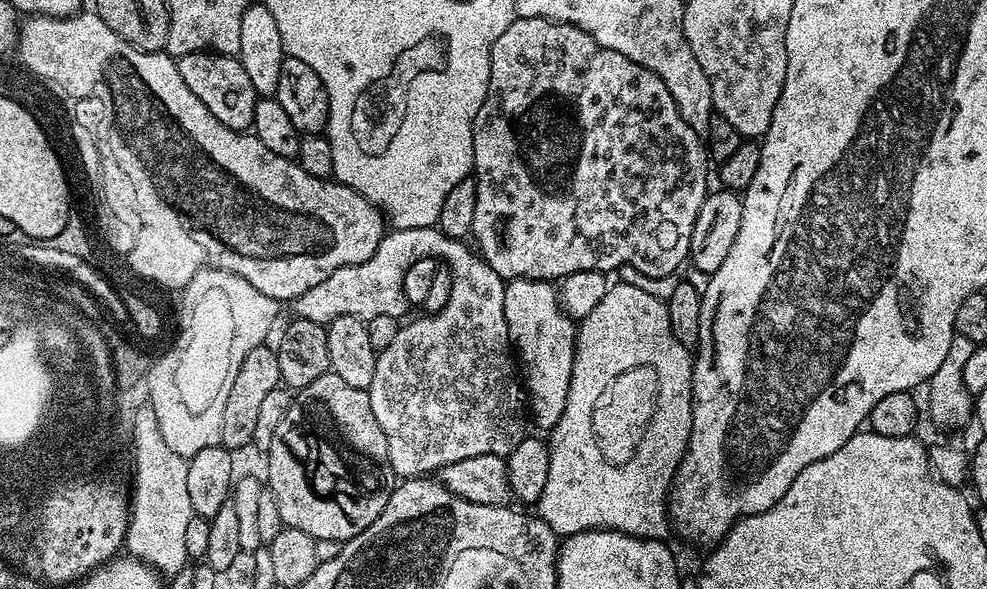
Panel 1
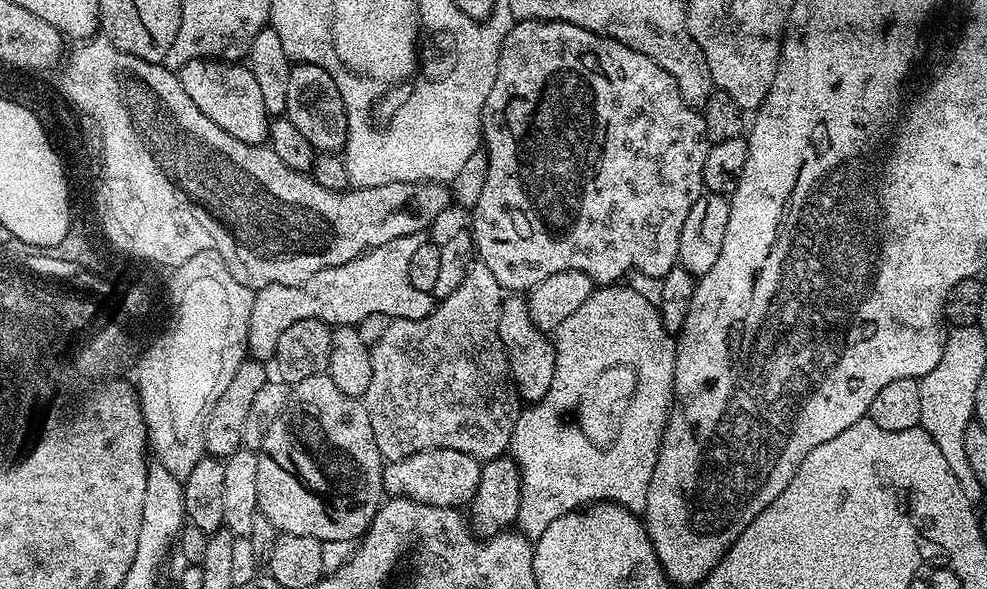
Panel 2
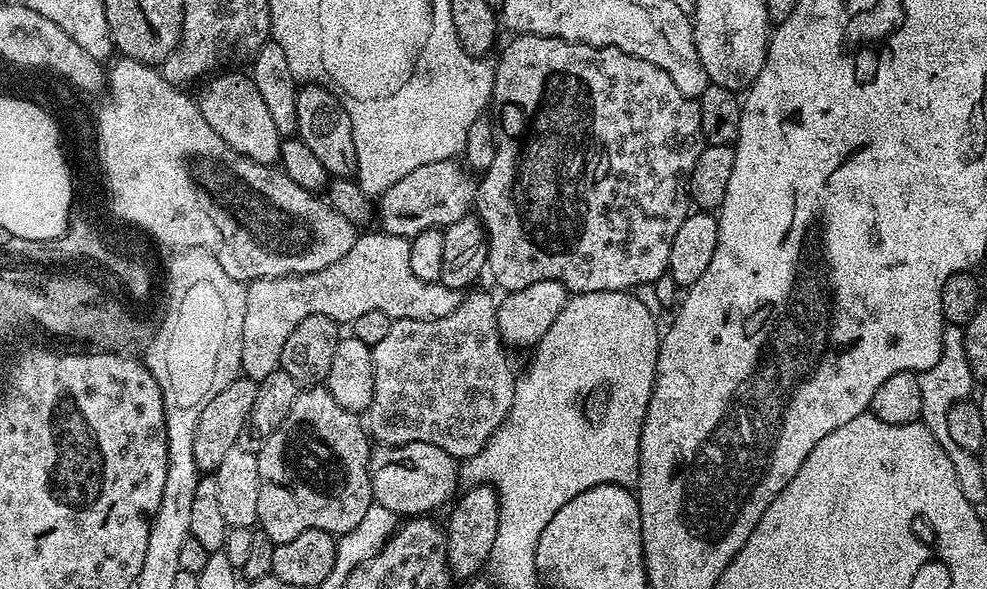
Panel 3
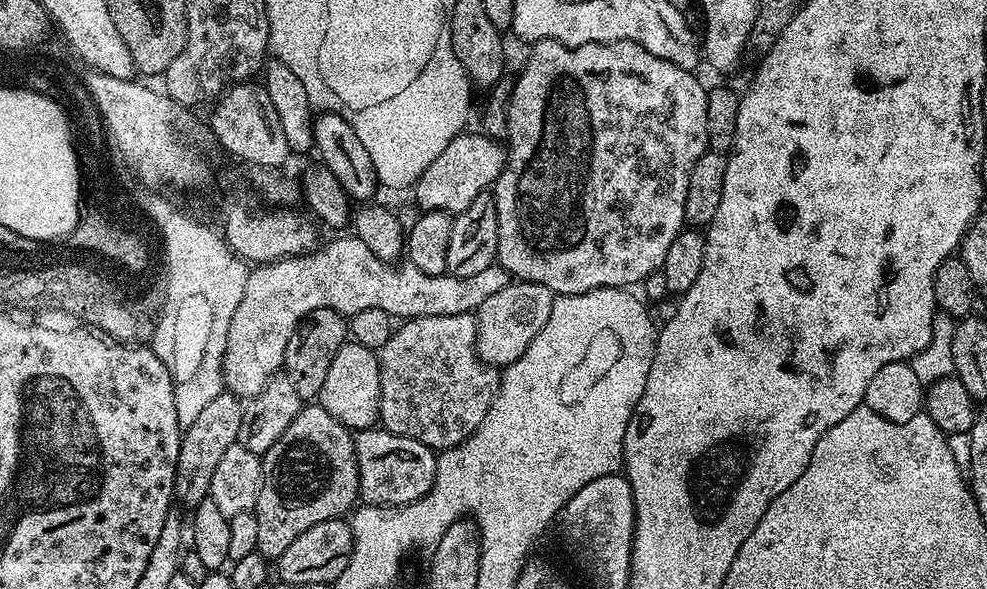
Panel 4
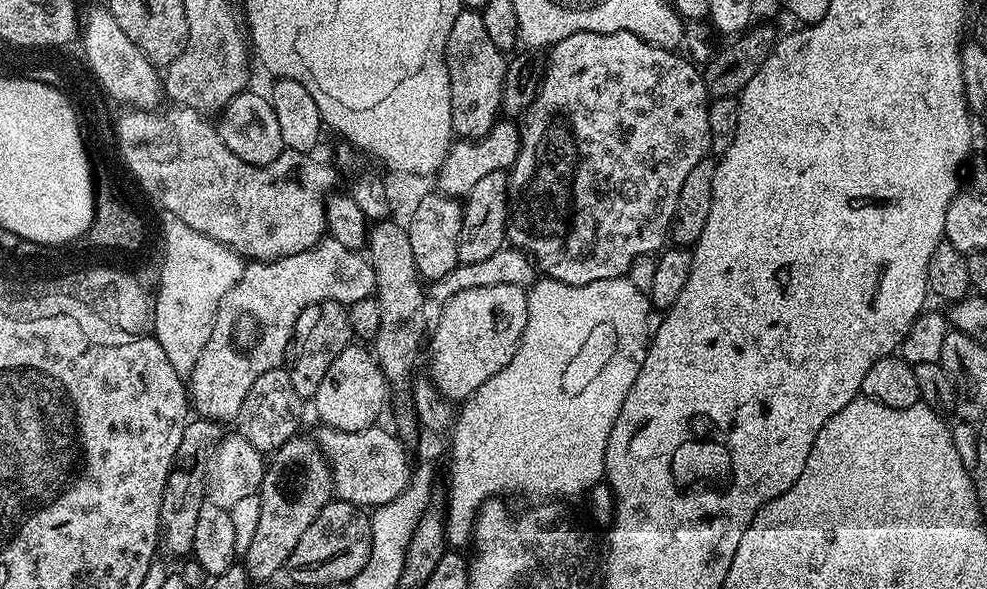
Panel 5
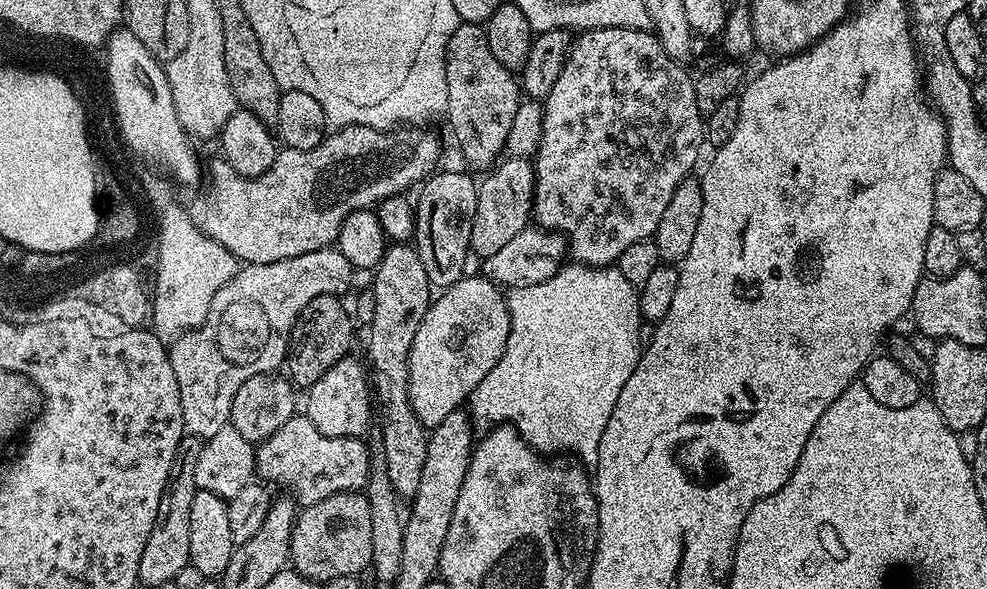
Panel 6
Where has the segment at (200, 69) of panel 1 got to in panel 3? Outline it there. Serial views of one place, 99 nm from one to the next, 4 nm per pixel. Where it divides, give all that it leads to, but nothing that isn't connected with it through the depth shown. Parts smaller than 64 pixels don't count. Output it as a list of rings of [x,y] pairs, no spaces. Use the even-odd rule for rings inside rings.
[[[240,70],[221,71],[203,85],[205,88],[198,95],[202,118],[206,118],[218,138],[222,138],[226,146],[238,150],[238,154],[259,164],[275,165],[280,159],[282,139],[278,126],[274,126],[274,118],[270,118],[270,110],[266,110],[266,102],[262,102],[262,94],[258,94],[258,86],[254,86],[251,75],[244,73],[243,76],[236,71]]]

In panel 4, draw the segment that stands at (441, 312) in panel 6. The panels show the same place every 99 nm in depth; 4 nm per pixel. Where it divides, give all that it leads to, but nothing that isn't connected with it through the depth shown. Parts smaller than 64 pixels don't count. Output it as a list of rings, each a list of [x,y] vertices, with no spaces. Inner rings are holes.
[[[510,282],[505,288],[498,290],[498,294],[486,298],[486,302],[482,302],[482,306],[475,309],[474,312],[476,317],[476,353],[480,355],[481,360],[503,370],[518,358],[522,358],[522,354],[526,354],[530,342],[534,342],[538,330],[542,330],[542,326],[546,326],[546,318],[550,318],[553,299],[554,293],[550,289],[534,282]]]

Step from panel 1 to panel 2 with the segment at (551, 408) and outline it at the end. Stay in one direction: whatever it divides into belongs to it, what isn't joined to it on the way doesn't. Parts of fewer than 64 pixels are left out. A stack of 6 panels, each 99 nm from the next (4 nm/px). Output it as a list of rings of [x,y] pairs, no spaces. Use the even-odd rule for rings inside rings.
[[[512,294],[505,299],[498,318],[498,334],[508,355],[512,381],[516,383],[516,392],[520,395],[521,401],[529,405],[539,404],[542,398],[546,398],[550,382],[554,382],[556,349],[549,333],[541,330],[532,320],[528,301],[523,295]]]

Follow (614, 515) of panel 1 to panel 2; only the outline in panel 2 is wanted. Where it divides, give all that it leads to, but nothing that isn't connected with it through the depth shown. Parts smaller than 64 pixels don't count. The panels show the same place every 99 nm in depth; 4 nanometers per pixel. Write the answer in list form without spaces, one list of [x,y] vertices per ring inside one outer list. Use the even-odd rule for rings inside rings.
[[[624,286],[597,287],[592,296],[556,328],[554,382],[550,382],[546,398],[521,411],[514,426],[510,455],[520,467],[524,482],[516,524],[533,542],[550,522],[589,504],[620,504],[637,514],[643,513],[646,506],[650,478],[654,478],[654,466],[674,407],[676,340],[664,329],[660,309],[653,301],[651,304],[632,288],[620,287]],[[612,362],[620,362],[620,370],[624,370],[626,364],[642,364],[646,372],[644,394],[648,390],[652,392],[652,388],[660,392],[662,386],[662,416],[646,420],[644,448],[626,448],[624,466],[618,466],[618,458],[604,458],[590,448],[590,439],[579,428],[574,411],[574,401],[581,389],[588,389],[595,379],[606,374]]]

